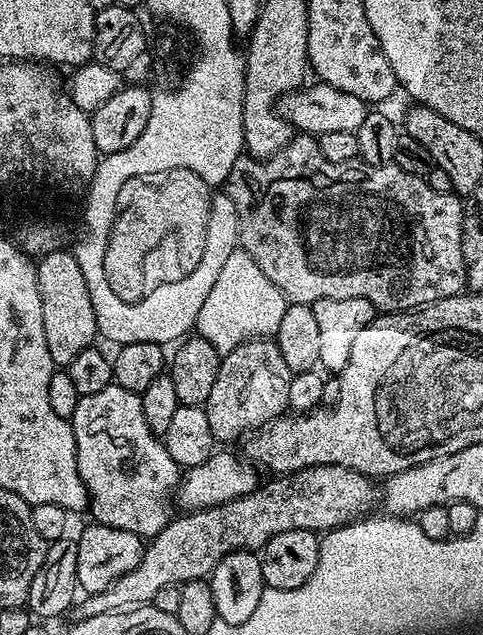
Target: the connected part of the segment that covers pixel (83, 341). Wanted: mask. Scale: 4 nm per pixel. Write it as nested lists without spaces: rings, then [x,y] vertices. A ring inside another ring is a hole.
[[[57,249],[54,253],[37,261],[37,278],[39,279],[39,299],[43,303],[43,335],[47,335],[47,351],[51,351],[54,366],[67,367],[83,350],[98,340],[95,323],[95,307],[91,307],[91,291],[87,291],[87,279],[83,279],[83,271],[79,271],[79,263],[72,252]]]

